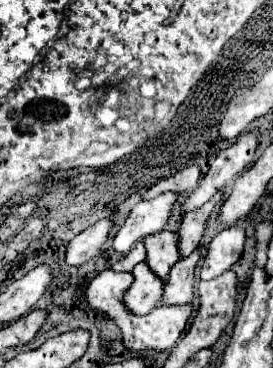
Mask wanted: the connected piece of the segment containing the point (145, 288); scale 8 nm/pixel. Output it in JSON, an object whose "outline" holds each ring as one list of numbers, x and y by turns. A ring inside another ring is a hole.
{"outline":[[140,262,132,270,136,282,130,286,130,290,124,296,124,304,134,314,150,314,154,308,162,302,162,280,150,272,150,266,146,262]]}

